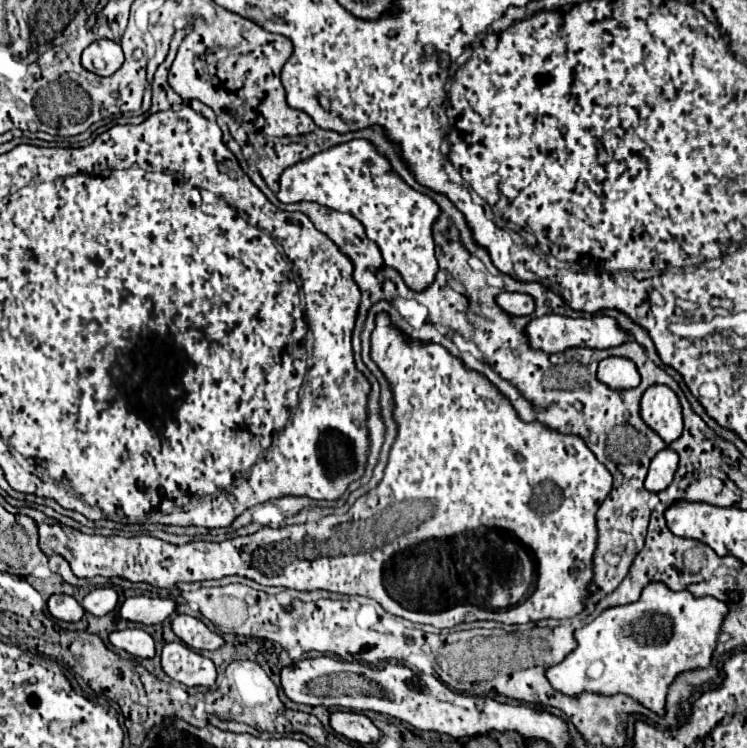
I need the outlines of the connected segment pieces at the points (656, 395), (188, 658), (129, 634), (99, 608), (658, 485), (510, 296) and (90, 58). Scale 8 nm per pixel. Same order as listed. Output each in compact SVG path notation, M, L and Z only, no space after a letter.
M664 384L650 386L640 404L640 414L642 420L658 432L658 436L666 442L672 444L676 438L680 438L684 430L684 420L682 420L682 404L676 396L676 392Z
M182 642L166 644L162 650L164 672L184 686L212 686L216 682L216 666L210 658L190 650Z
M126 628L110 634L110 642L116 648L126 650L134 658L154 658L156 644L154 638L142 628Z
M112 586L106 588L94 588L84 600L82 606L86 608L86 612L96 614L96 616L104 616L108 612L112 612L118 604L118 592Z
M664 448L660 450L652 462L650 462L650 470L646 476L646 490L650 492L662 492L670 486L670 482L674 480L674 472L678 470L678 460L680 456L672 450L672 448Z
M502 292L498 294L498 306L512 314L512 316L530 316L536 310L534 298L530 294L518 294L518 292Z
M96 40L82 52L82 66L98 76L112 76L124 64L124 54L114 40Z

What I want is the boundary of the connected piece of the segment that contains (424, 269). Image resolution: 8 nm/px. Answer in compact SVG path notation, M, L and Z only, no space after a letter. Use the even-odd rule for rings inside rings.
M364 138L332 146L286 168L280 176L278 200L284 204L302 200L318 202L356 216L364 224L368 238L378 244L386 266L396 268L412 290L430 286L438 272L432 226L440 216L440 206L430 196L416 192L396 176L390 160Z

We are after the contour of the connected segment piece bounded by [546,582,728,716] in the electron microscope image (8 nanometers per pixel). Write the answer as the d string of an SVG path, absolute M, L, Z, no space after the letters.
M652 582L642 590L638 602L608 608L588 626L576 630L578 648L564 662L548 668L546 676L556 690L568 696L582 692L628 694L662 716L672 680L680 672L710 666L726 612L728 606L722 600L694 598L688 590L672 592L662 582Z

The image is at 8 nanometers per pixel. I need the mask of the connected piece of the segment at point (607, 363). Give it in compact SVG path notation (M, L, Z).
M610 356L600 362L598 380L616 390L636 388L640 384L640 374L636 364L630 358L622 358L622 362L618 358L620 356Z

